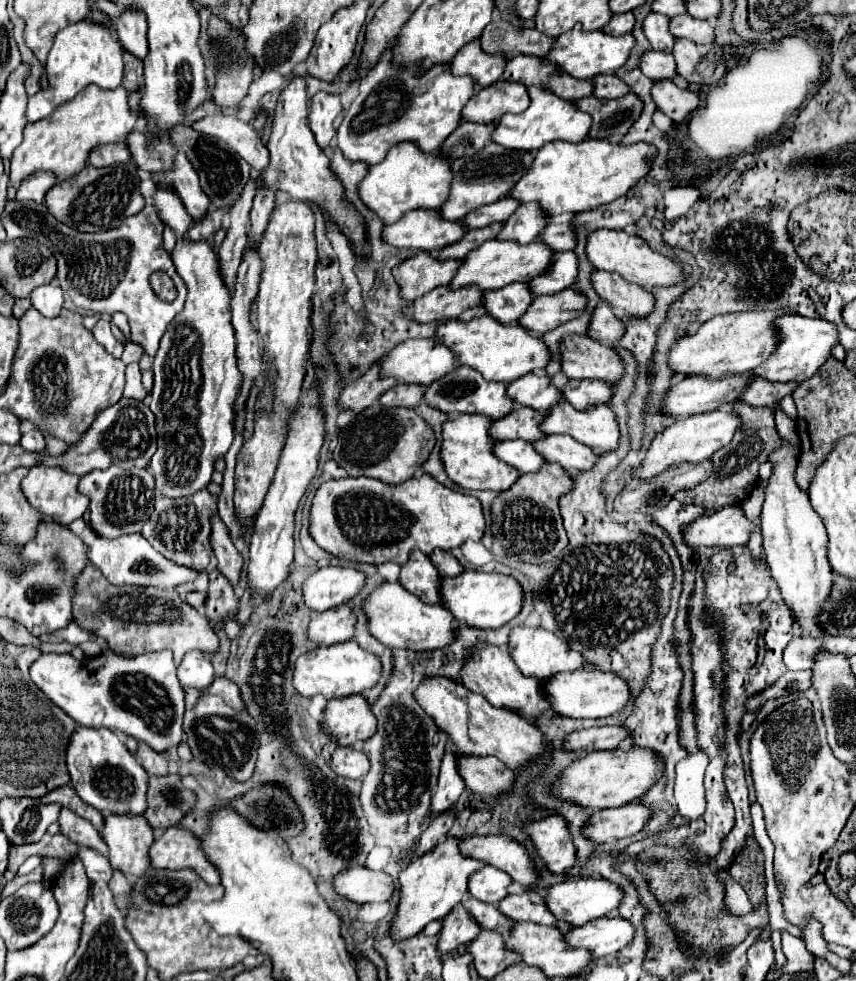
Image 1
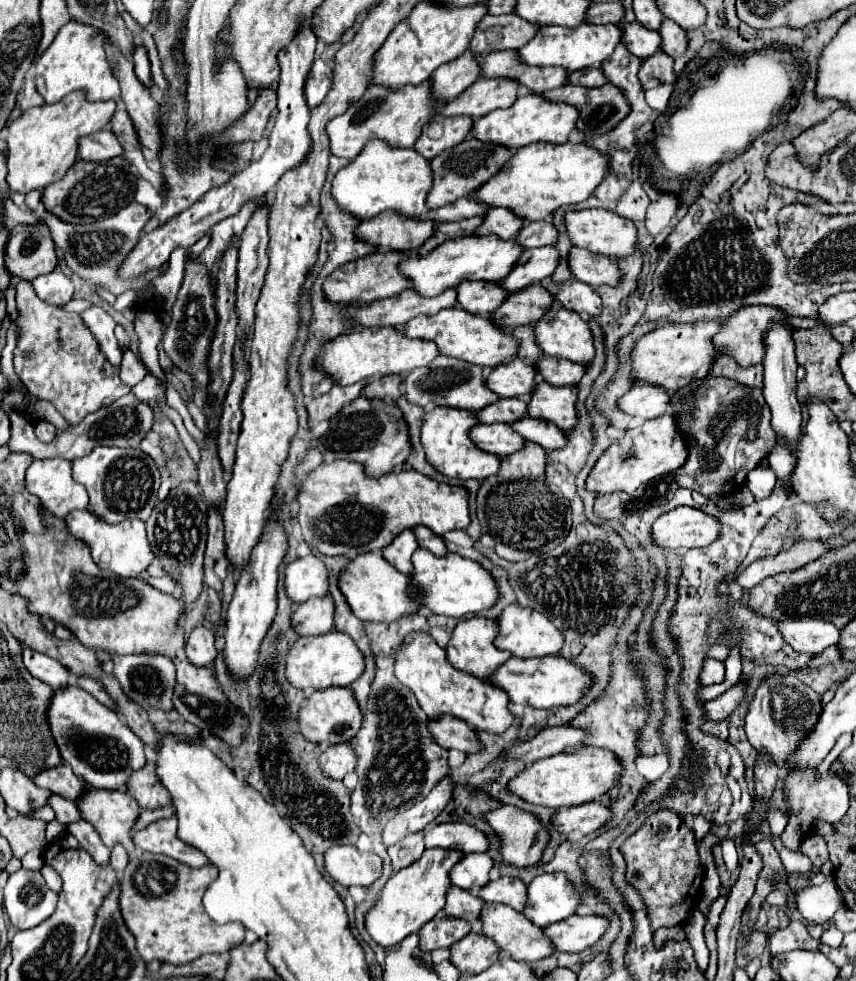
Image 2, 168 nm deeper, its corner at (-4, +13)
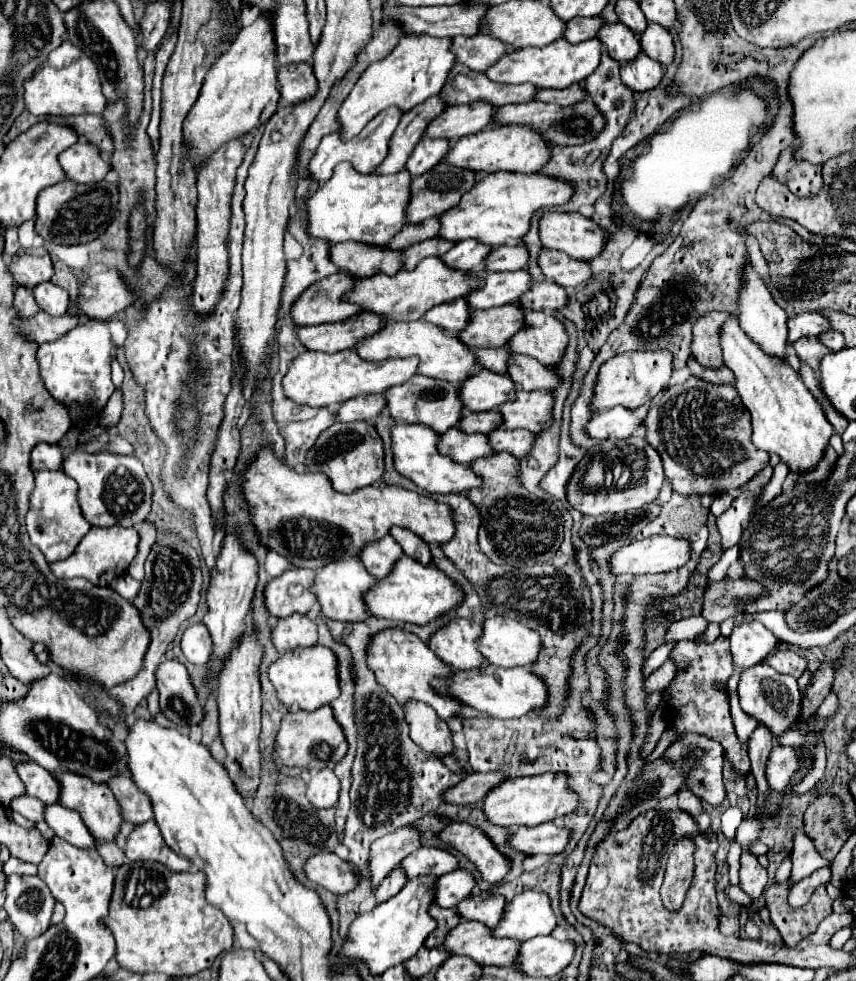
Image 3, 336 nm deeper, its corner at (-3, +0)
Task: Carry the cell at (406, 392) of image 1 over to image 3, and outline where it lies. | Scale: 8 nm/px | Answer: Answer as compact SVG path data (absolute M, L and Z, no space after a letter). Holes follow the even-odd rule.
M369 394L369 396L355 396L353 400L347 400L337 410L337 420L341 422L353 422L353 420L365 420L373 422L373 418L385 408L385 396L383 394Z

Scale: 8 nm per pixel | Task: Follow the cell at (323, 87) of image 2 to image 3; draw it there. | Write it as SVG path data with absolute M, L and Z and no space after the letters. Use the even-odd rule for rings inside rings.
M285 64L279 66L279 90L281 98L289 104L297 104L311 98L317 92L317 80L311 64Z

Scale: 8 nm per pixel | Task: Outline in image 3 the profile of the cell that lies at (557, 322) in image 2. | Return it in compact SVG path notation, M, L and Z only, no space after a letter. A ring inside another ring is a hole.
M525 312L523 328L507 342L511 352L529 354L543 366L555 366L567 346L567 334L559 320L545 312Z

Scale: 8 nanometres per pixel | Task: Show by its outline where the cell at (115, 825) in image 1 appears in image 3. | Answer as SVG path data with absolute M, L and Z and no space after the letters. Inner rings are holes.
M53 772L53 776L61 784L59 804L77 810L81 814L85 826L89 828L89 832L97 840L111 842L115 838L115 834L119 832L119 824L123 822L123 818L121 818L121 808L115 800L113 792L109 792L109 786L107 784L93 784L93 780L87 780L85 776L73 776L73 772Z

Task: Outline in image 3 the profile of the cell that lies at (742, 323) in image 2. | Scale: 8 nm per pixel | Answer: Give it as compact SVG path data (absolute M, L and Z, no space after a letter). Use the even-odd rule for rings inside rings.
M709 312L697 320L693 326L693 344L691 356L697 358L699 364L709 368L723 366L721 348L719 348L719 328L727 320L727 312Z

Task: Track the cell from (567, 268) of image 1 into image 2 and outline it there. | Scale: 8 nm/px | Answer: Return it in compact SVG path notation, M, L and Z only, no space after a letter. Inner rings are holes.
M554 245L526 249L516 267L512 269L512 273L506 279L502 279L502 285L510 293L522 291L530 283L540 283L542 279L552 277L558 265L560 265L560 253Z

